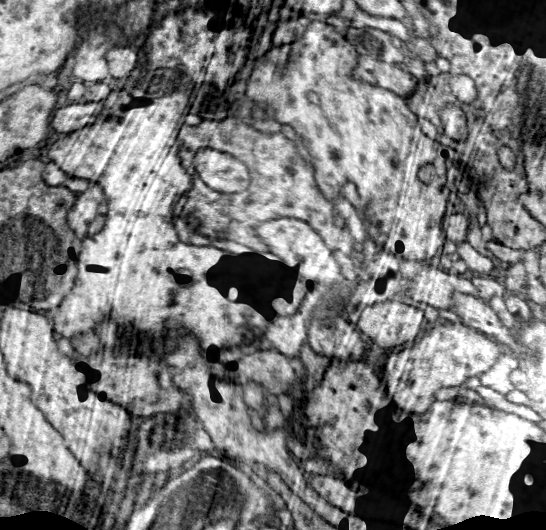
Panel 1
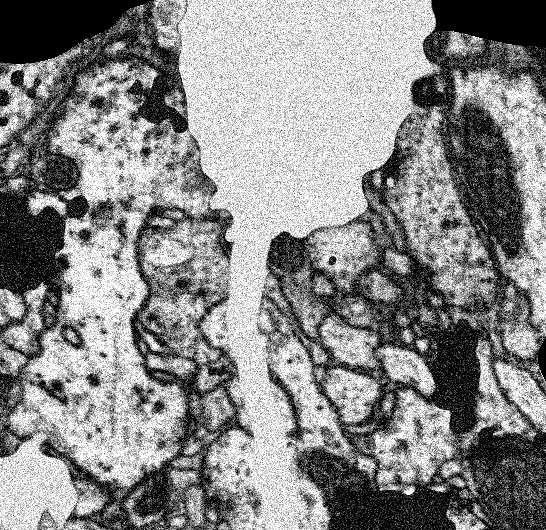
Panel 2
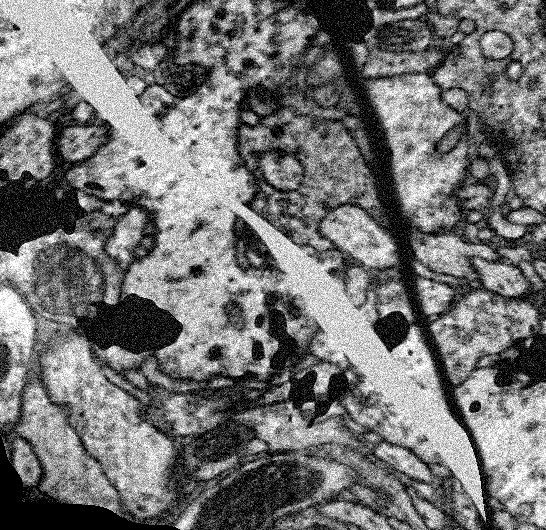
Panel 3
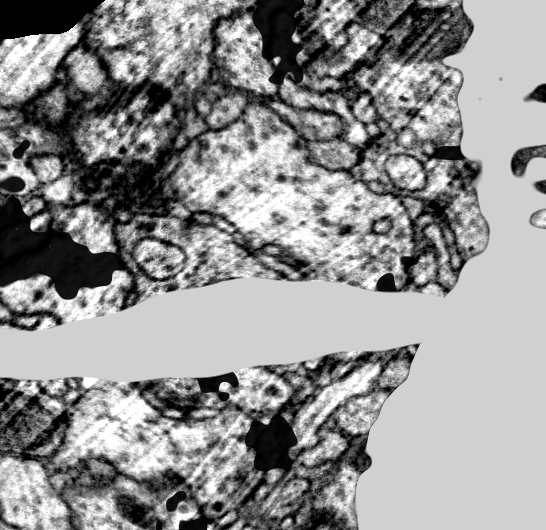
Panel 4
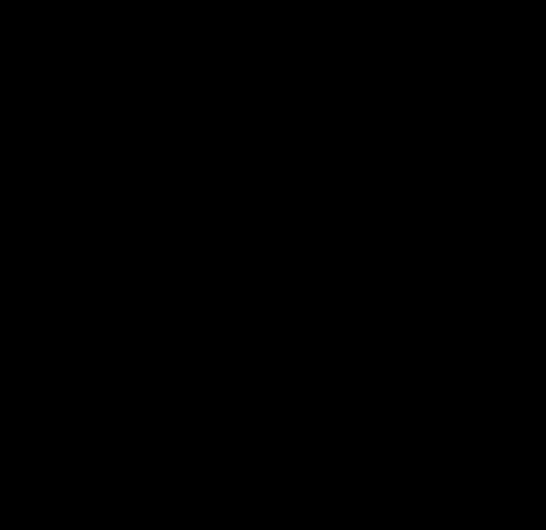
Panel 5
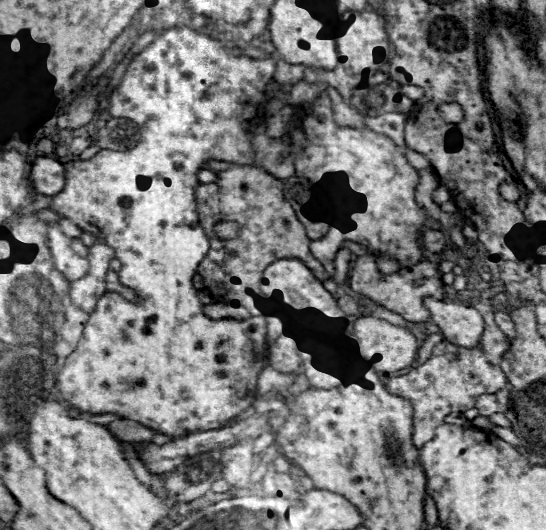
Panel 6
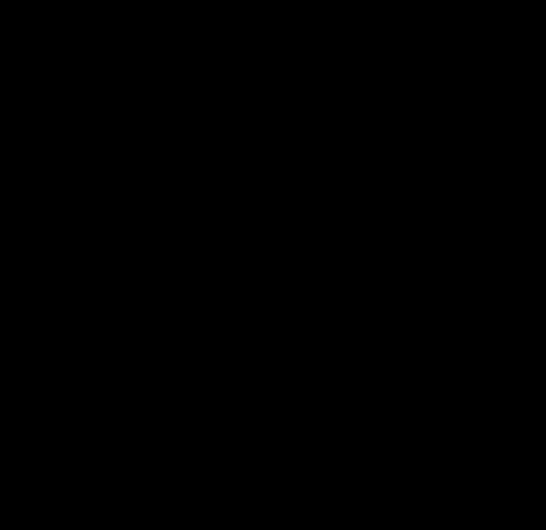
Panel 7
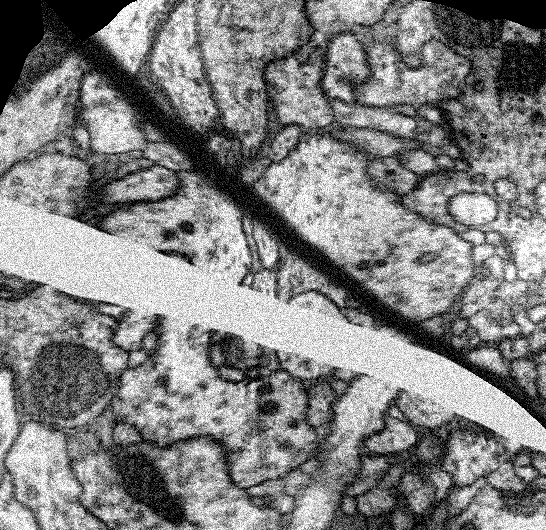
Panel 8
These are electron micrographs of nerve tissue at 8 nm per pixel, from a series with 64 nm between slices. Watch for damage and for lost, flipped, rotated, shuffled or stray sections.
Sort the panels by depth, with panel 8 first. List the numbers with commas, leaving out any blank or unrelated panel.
8, 4, 1, 3, 6, 2

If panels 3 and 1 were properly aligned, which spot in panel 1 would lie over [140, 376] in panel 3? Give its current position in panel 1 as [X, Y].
[100, 354]

